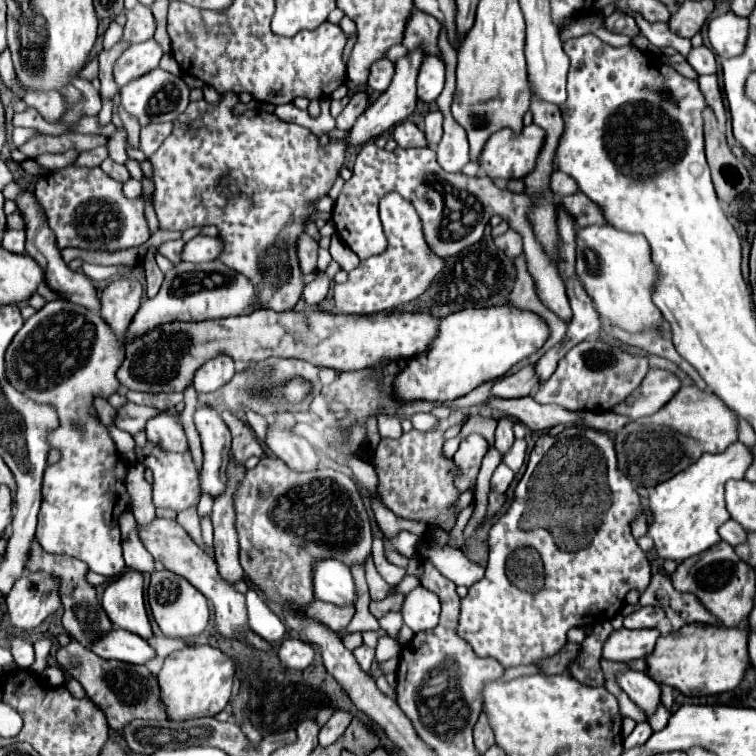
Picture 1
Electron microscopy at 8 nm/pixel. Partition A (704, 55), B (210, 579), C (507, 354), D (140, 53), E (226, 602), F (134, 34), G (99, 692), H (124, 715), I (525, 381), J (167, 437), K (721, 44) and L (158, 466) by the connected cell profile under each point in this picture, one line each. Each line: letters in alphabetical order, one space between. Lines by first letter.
A
B E
C
D
F
G H
I
J
K
L

